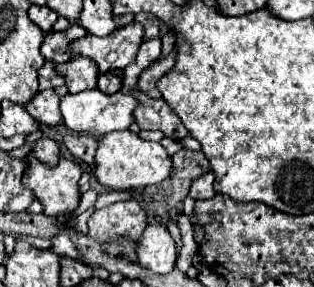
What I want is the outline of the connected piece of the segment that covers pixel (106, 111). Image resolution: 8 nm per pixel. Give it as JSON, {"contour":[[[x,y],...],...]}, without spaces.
{"contour":[[[99,89],[81,91],[77,95],[67,93],[61,97],[61,115],[63,123],[69,131],[75,133],[89,133],[93,137],[103,137],[111,131],[123,131],[133,123],[133,109],[137,107],[137,101],[123,91],[117,91],[115,95],[105,95]]]}

